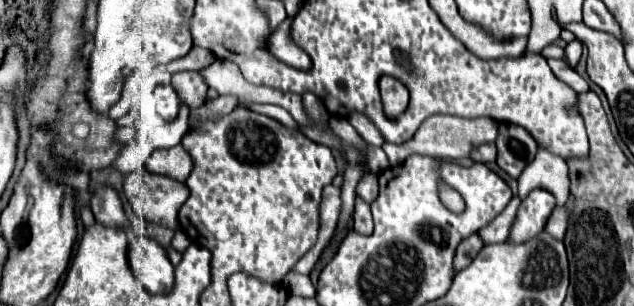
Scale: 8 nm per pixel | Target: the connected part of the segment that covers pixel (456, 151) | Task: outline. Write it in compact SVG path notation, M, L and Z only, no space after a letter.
M431 116L427 118L419 130L417 130L417 140L411 140L407 144L391 144L391 142L385 142L383 150L389 158L389 164L391 166L401 166L405 162L405 158L413 152L419 152L419 154L431 154L431 156L441 156L441 158L453 158L453 160L461 160L461 158L469 158L469 152L481 144L487 144L487 142L495 142L497 140L497 134L499 134L499 122L495 120L489 120L489 118L477 118L477 120L459 120L459 118L451 118L451 116Z

